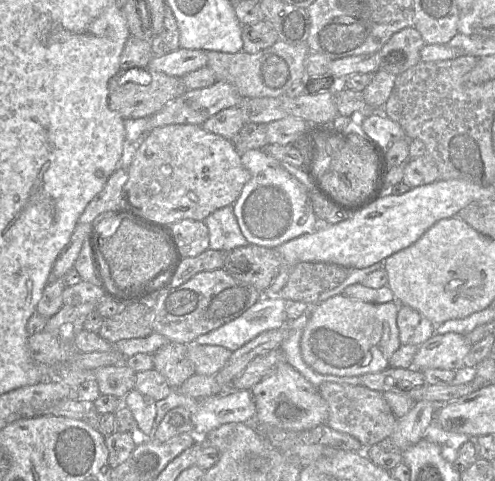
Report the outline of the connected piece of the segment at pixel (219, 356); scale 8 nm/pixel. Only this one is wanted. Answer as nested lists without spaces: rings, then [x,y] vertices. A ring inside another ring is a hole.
[[[195,342],[187,344],[187,351],[195,372],[199,375],[216,376],[232,355],[232,351],[227,348]]]

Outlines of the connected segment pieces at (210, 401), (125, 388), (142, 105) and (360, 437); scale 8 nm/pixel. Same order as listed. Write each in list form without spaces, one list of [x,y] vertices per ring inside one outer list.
[[[172,389],[166,398],[156,401],[155,428],[162,421],[165,414],[176,407],[183,407],[189,411],[193,432],[197,438],[205,437],[211,431],[227,423],[250,423],[253,425],[256,413],[256,406],[250,390],[229,389],[218,395],[193,398],[179,393],[176,389]]]
[[[125,363],[116,366],[104,366],[96,369],[93,376],[102,395],[111,395],[123,399],[135,389],[135,374]]]
[[[133,67],[120,70],[108,83],[108,107],[124,120],[149,118],[165,105],[187,91],[182,78],[166,75],[147,67]]]
[[[324,382],[317,389],[328,405],[326,424],[336,431],[356,438],[364,449],[389,438],[393,433],[398,419],[386,403],[381,392],[362,385],[332,382]]]

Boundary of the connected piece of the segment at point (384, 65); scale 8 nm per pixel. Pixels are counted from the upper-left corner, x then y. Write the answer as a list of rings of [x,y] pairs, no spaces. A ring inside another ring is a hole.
[[[414,27],[404,28],[391,36],[379,51],[379,70],[395,76],[418,64],[420,51],[425,45]]]

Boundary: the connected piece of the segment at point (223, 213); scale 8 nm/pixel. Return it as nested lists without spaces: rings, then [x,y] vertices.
[[[232,205],[214,211],[204,223],[209,230],[210,249],[228,252],[250,244],[239,228]]]

